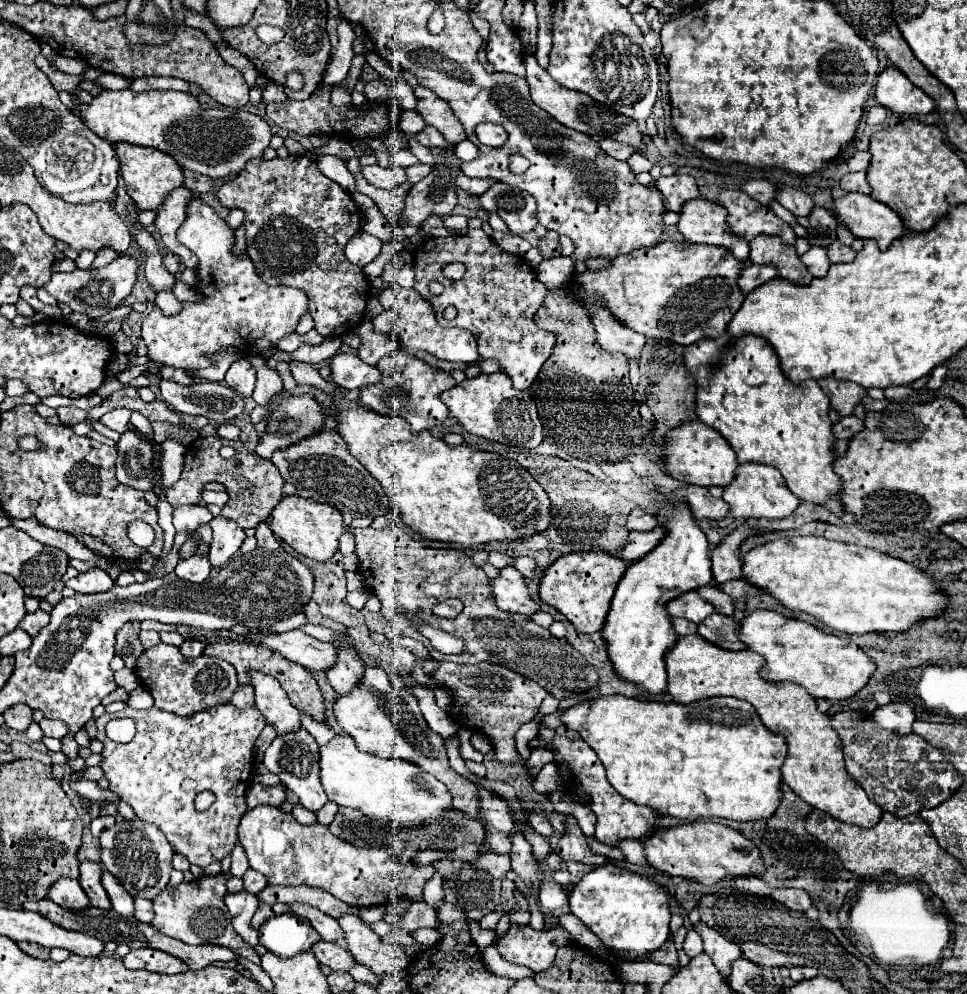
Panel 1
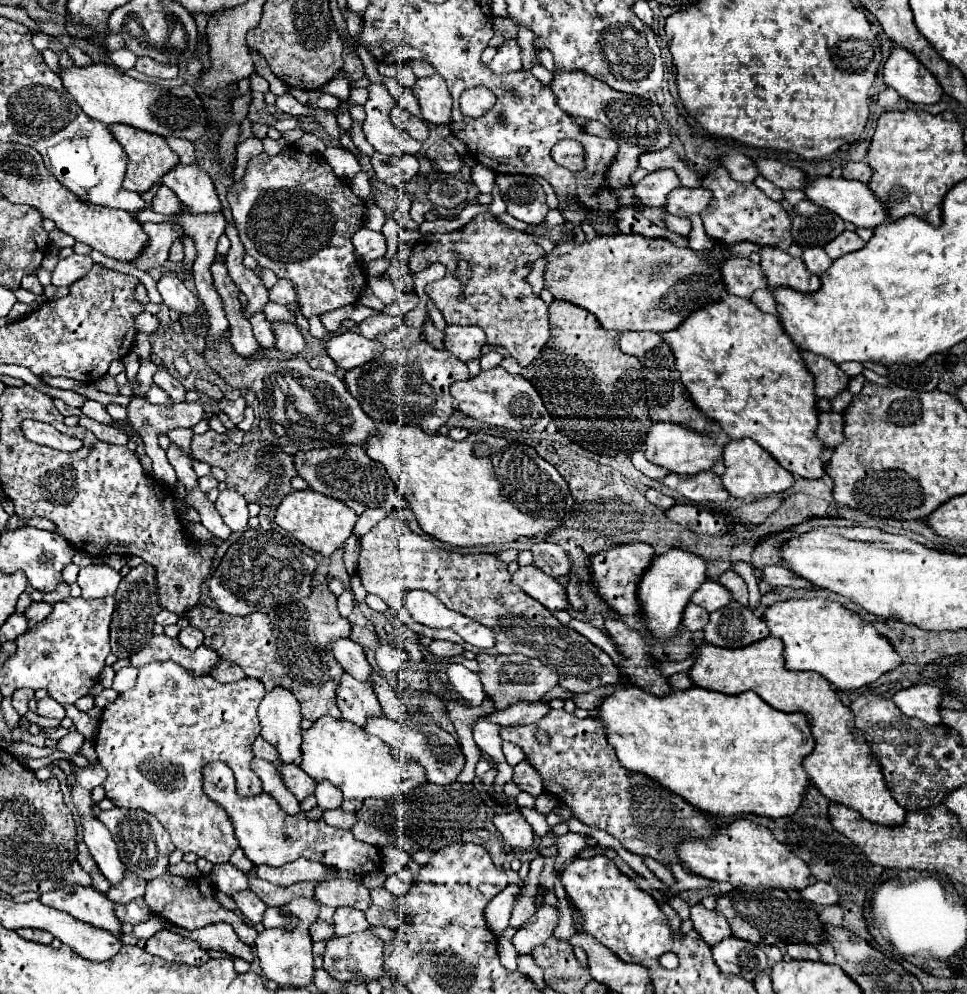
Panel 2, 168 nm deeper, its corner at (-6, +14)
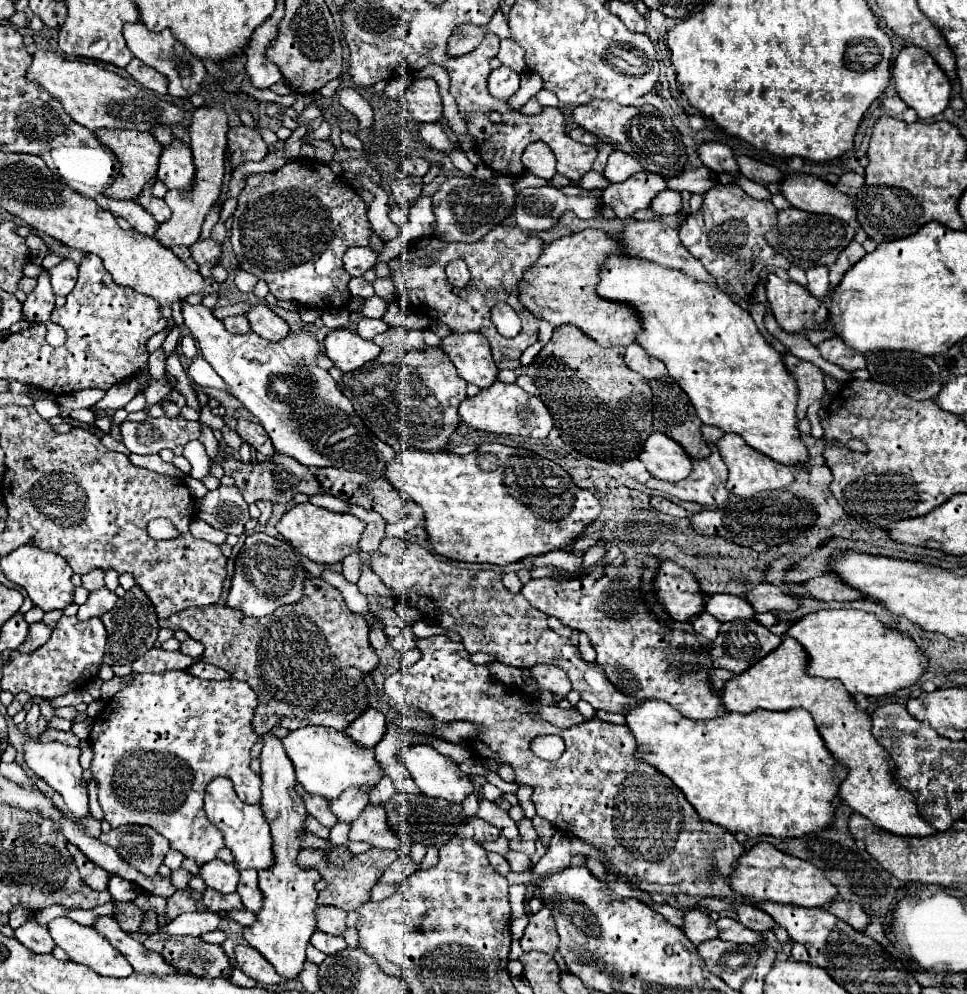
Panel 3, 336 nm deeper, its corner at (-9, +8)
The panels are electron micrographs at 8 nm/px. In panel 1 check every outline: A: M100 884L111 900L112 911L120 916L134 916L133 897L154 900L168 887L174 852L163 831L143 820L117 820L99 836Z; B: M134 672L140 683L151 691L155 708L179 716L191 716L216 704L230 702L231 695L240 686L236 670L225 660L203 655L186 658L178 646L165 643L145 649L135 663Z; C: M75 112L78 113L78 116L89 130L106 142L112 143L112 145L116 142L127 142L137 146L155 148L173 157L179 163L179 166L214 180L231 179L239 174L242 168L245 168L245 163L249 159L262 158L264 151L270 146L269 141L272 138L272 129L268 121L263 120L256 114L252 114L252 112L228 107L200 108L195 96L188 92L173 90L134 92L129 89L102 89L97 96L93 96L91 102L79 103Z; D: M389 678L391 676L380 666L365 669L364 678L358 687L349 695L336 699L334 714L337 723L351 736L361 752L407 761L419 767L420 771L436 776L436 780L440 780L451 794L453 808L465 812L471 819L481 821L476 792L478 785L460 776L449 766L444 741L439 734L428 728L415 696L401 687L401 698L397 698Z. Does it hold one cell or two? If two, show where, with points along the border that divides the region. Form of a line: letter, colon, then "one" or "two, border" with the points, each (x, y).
A: two, border (101, 866), (117, 881), (132, 897)
B: one
C: one
D: one

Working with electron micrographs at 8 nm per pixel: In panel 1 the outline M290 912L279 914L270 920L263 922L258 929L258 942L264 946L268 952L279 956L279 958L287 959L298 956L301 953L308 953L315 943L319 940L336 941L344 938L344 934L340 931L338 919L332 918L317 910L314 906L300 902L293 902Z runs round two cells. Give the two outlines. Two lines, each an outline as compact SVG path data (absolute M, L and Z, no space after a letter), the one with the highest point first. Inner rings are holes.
M293 902L290 913L296 914L299 917L309 920L311 927L313 927L322 940L336 941L344 938L344 934L340 931L338 919L332 918L317 910L314 906L300 902Z
M290 912L266 920L258 929L259 944L283 959L308 953L321 939L309 920Z

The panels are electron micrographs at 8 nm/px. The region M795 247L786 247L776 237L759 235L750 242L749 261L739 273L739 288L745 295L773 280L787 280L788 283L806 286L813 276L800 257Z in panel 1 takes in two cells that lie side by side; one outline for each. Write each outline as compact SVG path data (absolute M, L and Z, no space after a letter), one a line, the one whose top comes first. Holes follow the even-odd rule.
M759 235L750 242L750 263L757 266L770 266L776 269L776 279L787 280L788 283L806 286L813 276L800 257L795 247L786 247L776 237Z
M753 263L744 265L743 270L739 273L739 288L745 295L752 293L758 288L776 278L776 269L770 266L757 266Z

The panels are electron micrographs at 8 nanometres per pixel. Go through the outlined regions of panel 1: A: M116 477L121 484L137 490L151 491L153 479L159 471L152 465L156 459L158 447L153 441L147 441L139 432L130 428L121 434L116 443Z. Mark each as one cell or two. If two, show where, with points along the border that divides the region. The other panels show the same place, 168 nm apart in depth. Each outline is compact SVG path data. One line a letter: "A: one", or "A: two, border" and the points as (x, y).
A: one

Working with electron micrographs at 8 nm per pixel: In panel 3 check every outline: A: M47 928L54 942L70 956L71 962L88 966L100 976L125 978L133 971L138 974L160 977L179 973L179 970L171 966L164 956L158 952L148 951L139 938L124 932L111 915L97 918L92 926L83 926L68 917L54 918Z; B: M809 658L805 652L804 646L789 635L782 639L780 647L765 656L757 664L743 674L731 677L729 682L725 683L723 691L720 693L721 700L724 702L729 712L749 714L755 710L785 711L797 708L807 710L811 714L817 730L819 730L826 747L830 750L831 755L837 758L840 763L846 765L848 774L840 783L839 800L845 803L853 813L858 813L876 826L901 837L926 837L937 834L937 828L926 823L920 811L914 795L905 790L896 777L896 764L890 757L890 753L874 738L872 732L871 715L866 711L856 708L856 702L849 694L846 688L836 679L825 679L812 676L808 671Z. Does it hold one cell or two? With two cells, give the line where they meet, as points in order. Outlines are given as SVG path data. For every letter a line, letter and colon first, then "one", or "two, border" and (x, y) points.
A: two, border (93, 925), (125, 957), (133, 970)
B: one

